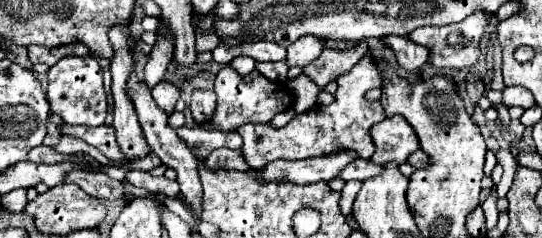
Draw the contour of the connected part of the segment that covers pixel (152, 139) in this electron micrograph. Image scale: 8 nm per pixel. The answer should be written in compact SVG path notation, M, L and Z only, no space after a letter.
M131 75L129 81L127 81L127 93L129 93L129 97L131 97L133 103L135 103L135 111L137 111L137 115L139 115L139 123L141 123L141 127L143 127L145 139L147 139L147 143L151 145L153 153L155 153L167 167L173 167L173 169L177 171L177 183L179 183L179 187L181 187L181 193L183 193L185 201L187 201L189 205L193 205L195 209L199 209L199 207L201 207L201 183L199 183L199 175L197 175L197 165L199 165L199 161L197 161L195 155L189 151L189 147L185 145L185 141L181 141L181 139L177 137L175 129L173 129L173 127L169 125L169 121L167 121L169 117L155 105L155 101L153 101L153 97L151 97L151 91L149 91L135 75Z

